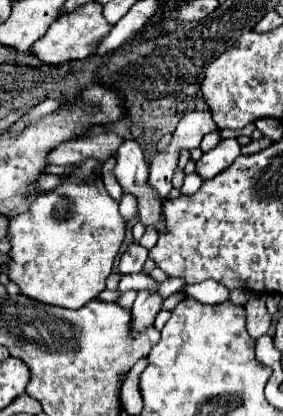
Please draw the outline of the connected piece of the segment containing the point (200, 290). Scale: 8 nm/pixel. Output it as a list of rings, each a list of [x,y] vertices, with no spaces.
[[[203,281],[197,285],[185,285],[185,291],[187,291],[187,295],[195,297],[201,303],[223,303],[225,299],[229,299],[229,289],[225,289],[217,281]]]

